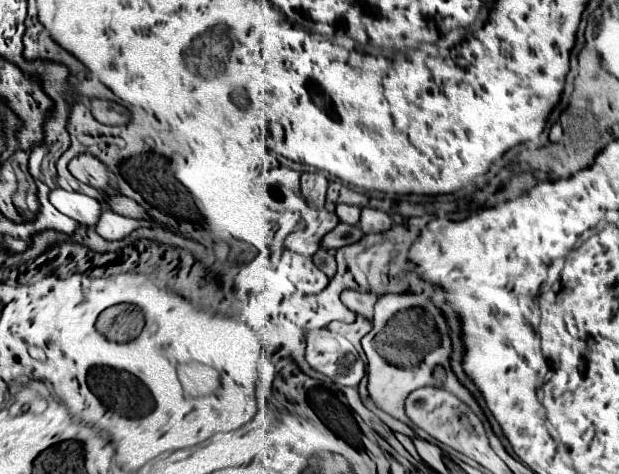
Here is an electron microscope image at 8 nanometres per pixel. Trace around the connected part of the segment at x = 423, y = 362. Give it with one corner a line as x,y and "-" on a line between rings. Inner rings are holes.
385,294
375,304
375,316
373,316
373,330
361,340
365,356
367,356
367,368
369,368
369,396
371,400
381,400
381,410
397,416
397,420
403,422
403,404
405,398
421,388
421,386
445,386
445,390
451,390
455,396
459,396
475,414
483,420
483,410
473,398
473,394
459,382
455,376
449,354
451,354
451,338
445,332
445,336
439,334
435,318
425,310
417,306
417,294

